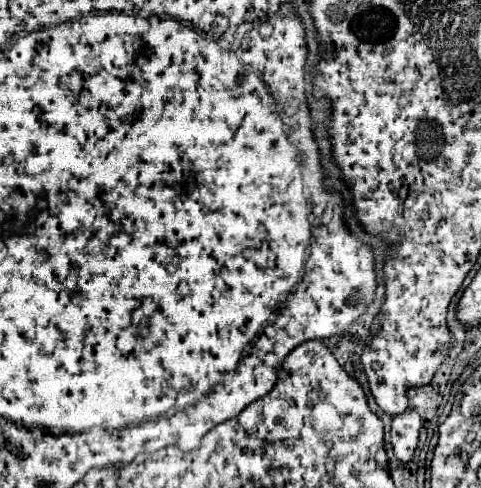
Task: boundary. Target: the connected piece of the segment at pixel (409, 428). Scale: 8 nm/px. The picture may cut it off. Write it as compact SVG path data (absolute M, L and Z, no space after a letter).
M405 411L393 417L391 445L393 445L395 455L403 463L407 463L413 457L413 451L419 441L419 429L421 429L421 419L417 411Z

